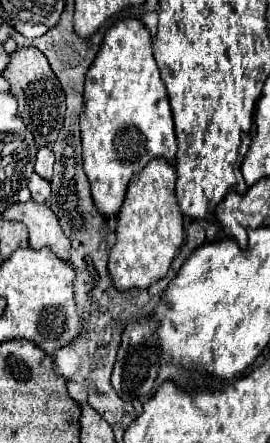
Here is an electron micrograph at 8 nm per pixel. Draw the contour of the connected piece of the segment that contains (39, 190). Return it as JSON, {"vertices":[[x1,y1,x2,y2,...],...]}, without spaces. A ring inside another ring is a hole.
{"vertices":[[33,173,29,179,29,191,31,191,31,199,35,203,45,203,45,199,49,197,49,181,41,179,37,173]]}

